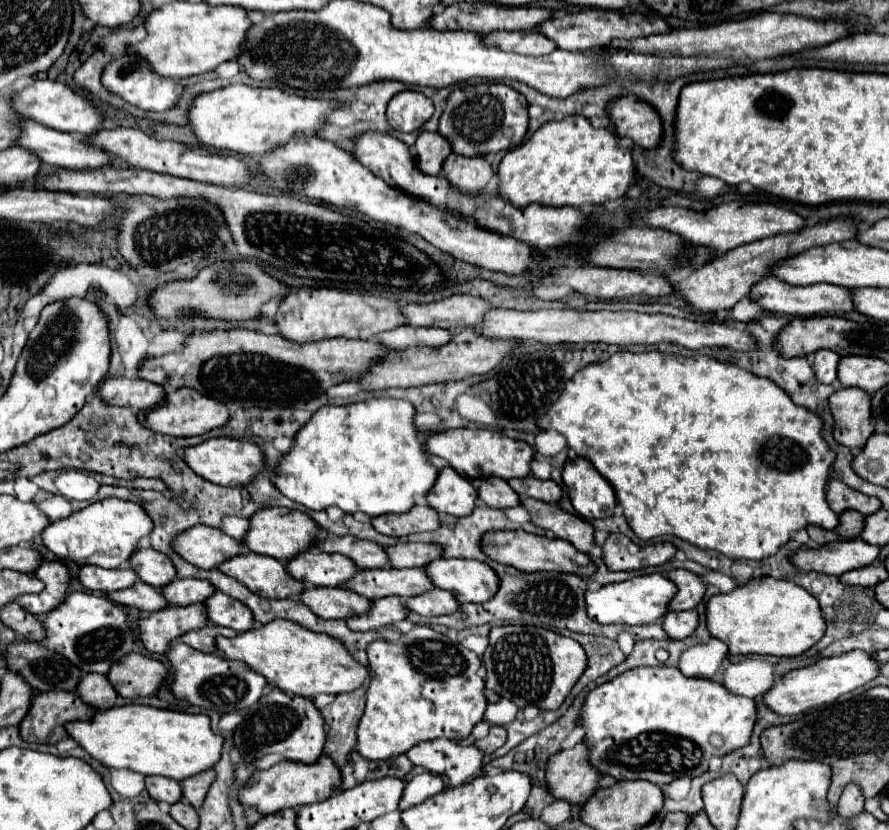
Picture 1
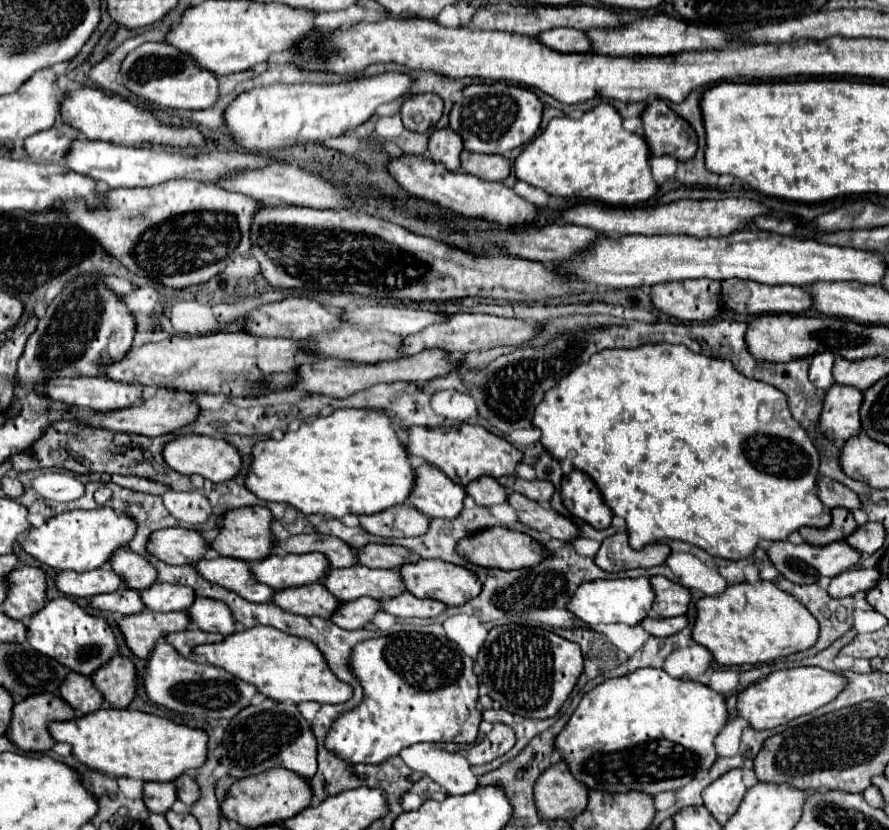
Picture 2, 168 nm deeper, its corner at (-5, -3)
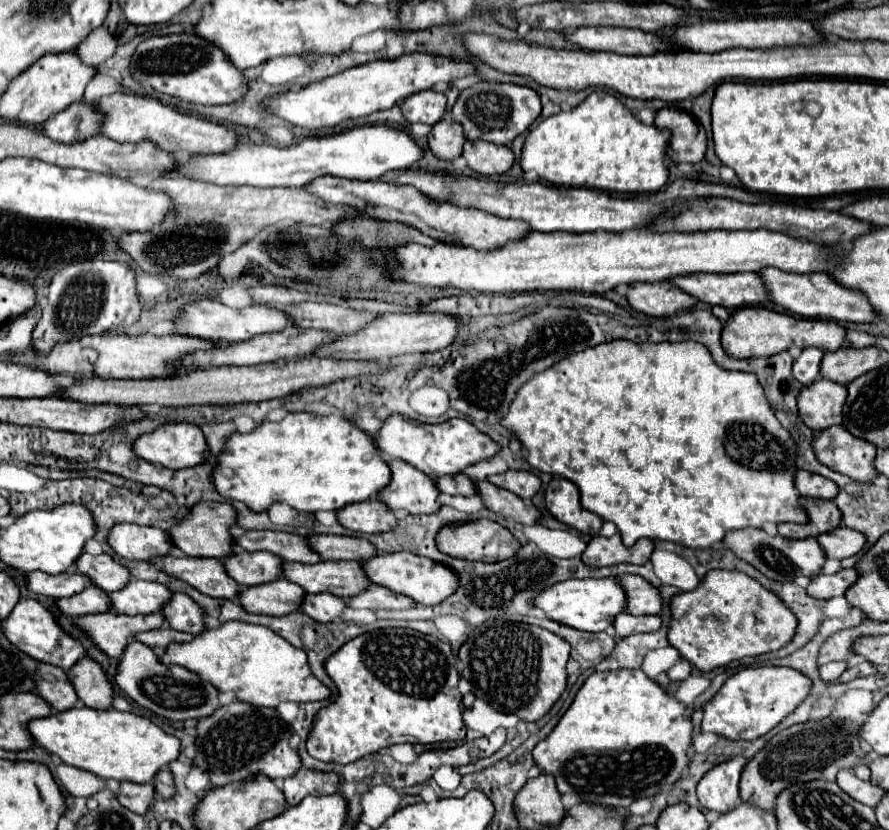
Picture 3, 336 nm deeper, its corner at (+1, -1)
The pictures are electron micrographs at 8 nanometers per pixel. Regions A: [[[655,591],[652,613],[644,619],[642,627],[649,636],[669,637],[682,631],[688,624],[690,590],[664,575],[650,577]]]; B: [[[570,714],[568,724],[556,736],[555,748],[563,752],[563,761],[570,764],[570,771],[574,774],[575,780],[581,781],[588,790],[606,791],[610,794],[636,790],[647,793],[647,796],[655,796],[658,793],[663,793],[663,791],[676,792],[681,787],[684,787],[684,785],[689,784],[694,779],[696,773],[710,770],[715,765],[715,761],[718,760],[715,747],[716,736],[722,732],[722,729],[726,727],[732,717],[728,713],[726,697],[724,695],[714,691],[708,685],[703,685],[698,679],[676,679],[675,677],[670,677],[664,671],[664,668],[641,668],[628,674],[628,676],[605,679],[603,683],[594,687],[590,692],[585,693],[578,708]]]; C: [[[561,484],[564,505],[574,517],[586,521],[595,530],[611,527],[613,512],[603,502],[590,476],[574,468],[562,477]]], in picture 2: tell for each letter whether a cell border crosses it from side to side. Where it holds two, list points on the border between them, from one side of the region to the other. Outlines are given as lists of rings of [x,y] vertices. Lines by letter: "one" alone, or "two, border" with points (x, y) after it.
A: two, border (652, 613), (667, 617), (676, 615), (686, 616)
B: one
C: one

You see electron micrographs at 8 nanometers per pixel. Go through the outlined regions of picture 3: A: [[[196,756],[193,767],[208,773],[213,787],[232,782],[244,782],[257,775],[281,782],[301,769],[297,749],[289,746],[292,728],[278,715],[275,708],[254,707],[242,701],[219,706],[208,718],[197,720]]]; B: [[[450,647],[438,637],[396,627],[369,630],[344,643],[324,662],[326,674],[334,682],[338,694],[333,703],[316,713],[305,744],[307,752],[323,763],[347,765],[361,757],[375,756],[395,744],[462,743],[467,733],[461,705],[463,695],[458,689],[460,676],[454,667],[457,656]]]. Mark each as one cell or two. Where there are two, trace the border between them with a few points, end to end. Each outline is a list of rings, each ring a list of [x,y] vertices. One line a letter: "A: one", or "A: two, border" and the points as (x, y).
A: one
B: one

